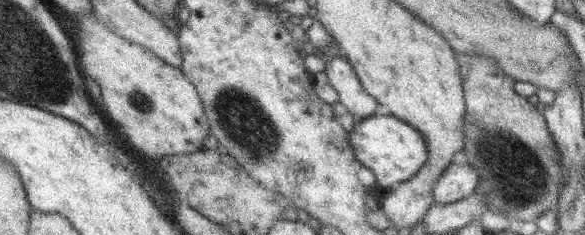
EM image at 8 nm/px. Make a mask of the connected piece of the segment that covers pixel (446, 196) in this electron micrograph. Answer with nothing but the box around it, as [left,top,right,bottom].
[434,160,480,205]

